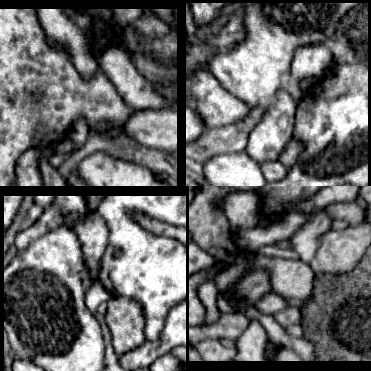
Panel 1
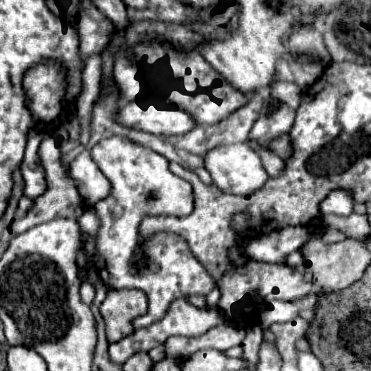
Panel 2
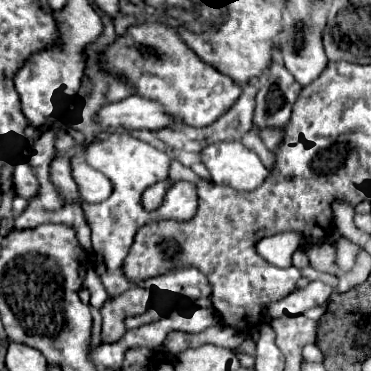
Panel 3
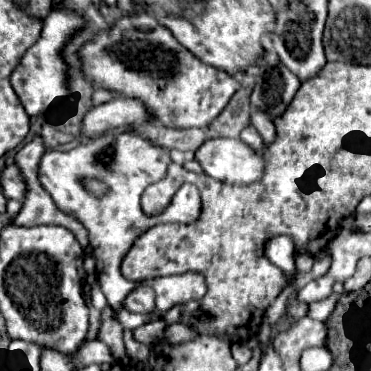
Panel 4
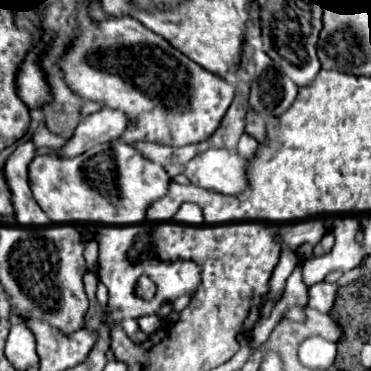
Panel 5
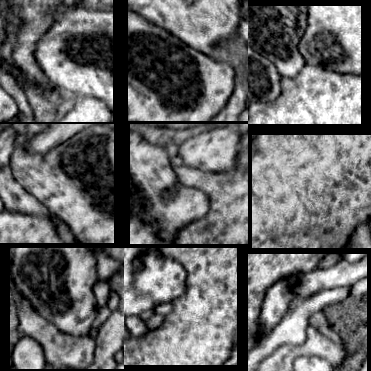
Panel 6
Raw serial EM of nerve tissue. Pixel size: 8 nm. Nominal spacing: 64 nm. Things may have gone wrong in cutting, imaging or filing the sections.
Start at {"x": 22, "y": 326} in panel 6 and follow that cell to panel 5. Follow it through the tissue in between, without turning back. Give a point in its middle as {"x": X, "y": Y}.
{"x": 57, "y": 352}

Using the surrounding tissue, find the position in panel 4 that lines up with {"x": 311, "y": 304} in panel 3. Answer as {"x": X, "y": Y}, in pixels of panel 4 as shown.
{"x": 311, "y": 304}

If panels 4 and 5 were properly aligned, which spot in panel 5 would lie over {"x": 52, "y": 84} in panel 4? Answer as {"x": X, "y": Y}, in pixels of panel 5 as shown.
{"x": 52, "y": 91}

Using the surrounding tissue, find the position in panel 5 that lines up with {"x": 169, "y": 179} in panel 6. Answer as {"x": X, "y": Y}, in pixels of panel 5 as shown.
{"x": 163, "y": 196}

